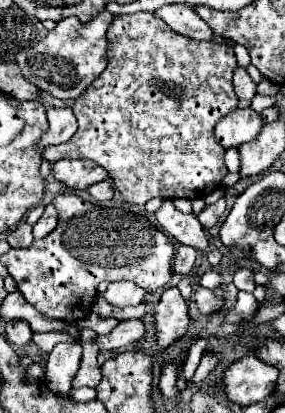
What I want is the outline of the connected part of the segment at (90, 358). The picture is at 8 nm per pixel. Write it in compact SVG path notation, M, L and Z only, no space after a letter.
M84 329L82 333L82 363L80 369L72 381L72 387L96 387L100 383L100 365L98 365L98 345L96 345L96 337L98 333L94 333L94 329Z

